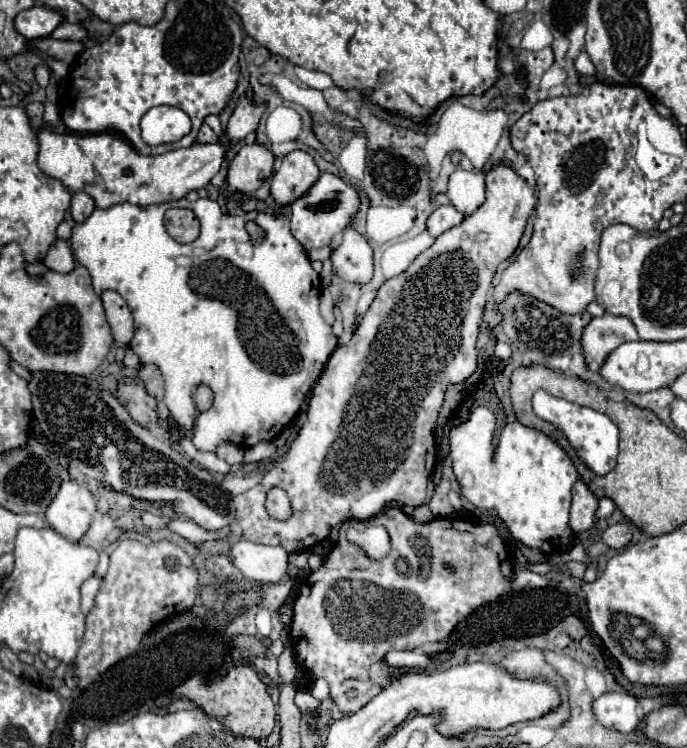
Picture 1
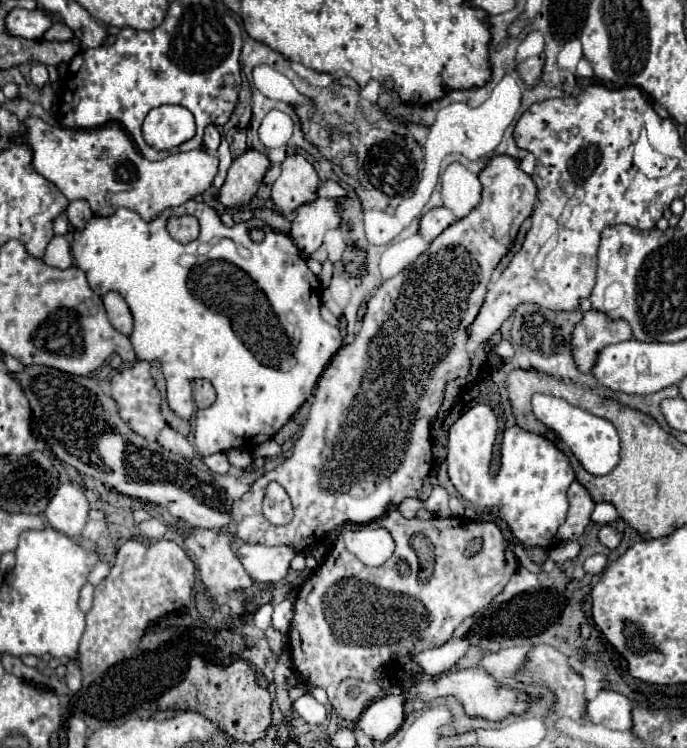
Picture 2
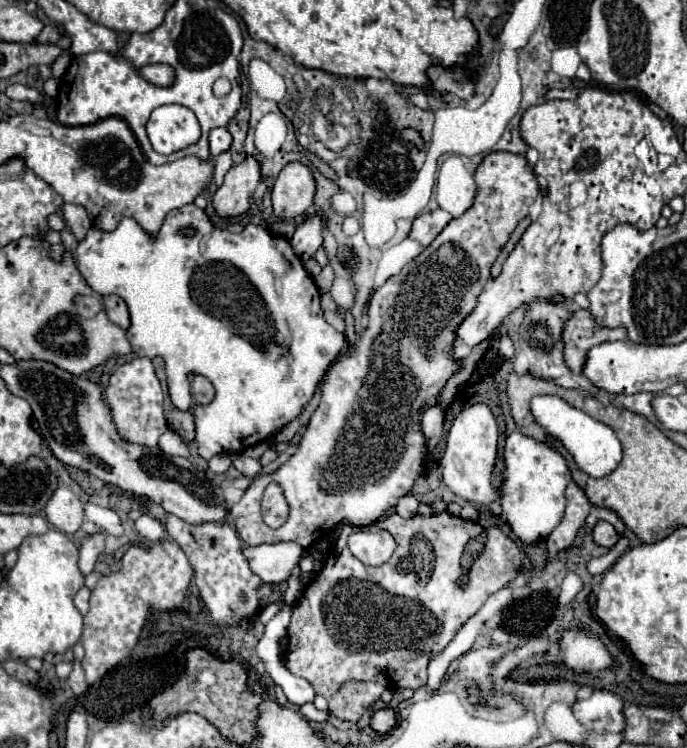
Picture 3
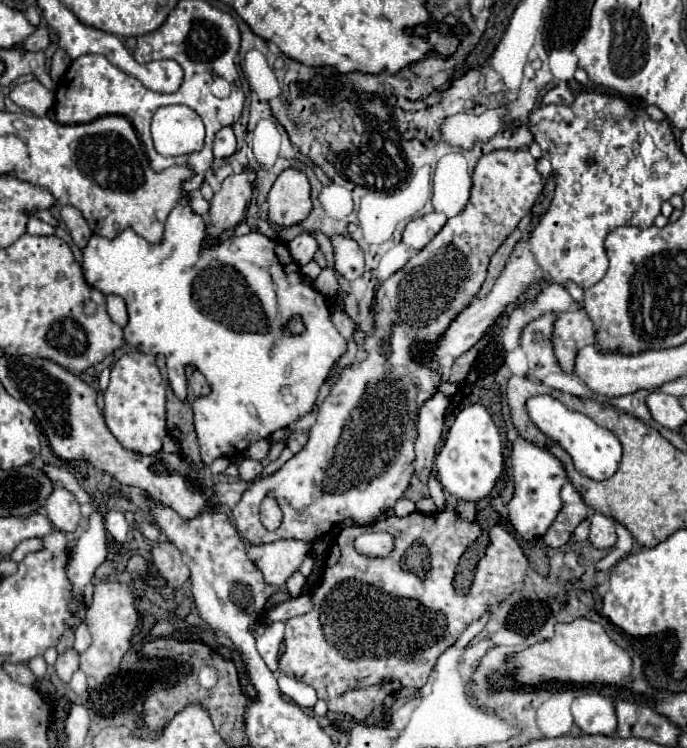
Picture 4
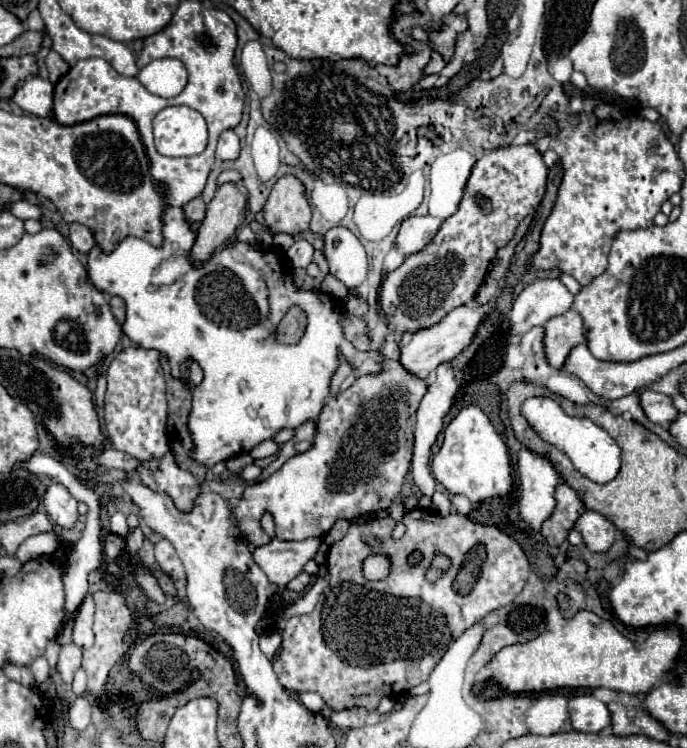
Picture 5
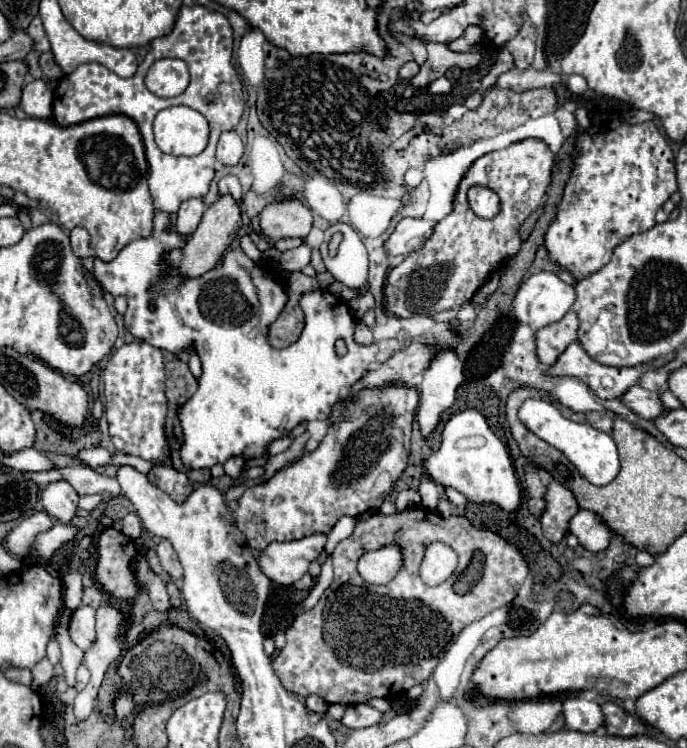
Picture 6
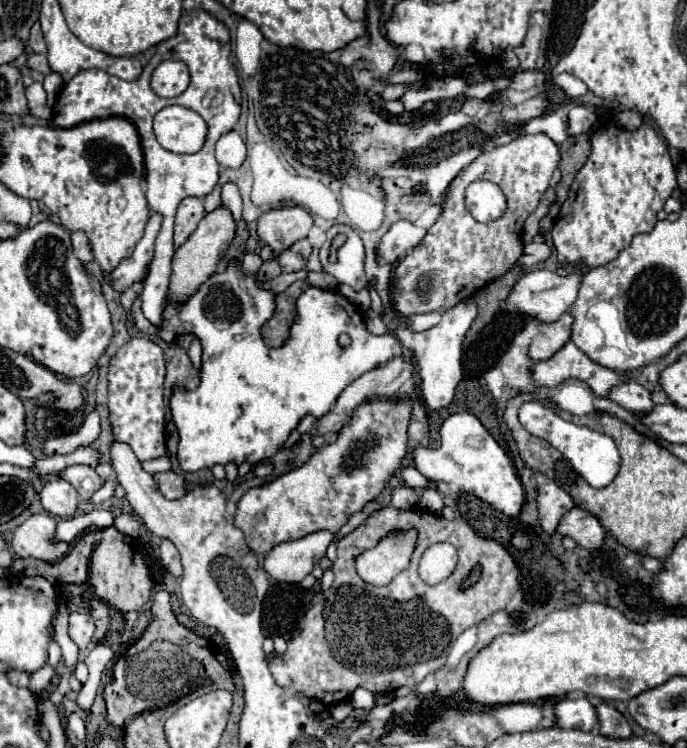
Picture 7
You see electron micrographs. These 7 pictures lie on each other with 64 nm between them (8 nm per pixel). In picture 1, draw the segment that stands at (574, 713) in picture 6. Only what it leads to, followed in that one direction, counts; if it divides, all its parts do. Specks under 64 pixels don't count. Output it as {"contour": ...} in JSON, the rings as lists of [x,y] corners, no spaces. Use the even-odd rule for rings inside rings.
{"contour":[[[606,692],[598,700],[594,700],[592,710],[602,726],[618,732],[632,732],[640,724],[636,716],[636,706],[636,698],[628,692]]]}

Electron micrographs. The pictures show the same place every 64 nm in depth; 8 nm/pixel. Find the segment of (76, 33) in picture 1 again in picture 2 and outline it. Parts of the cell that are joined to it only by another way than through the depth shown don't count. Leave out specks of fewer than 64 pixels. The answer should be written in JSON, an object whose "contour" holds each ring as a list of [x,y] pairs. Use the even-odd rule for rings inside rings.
{"contour":[[[54,22],[46,32],[44,32],[44,40],[54,40],[54,42],[64,42],[70,40],[74,36],[74,32],[62,24],[62,22]]]}

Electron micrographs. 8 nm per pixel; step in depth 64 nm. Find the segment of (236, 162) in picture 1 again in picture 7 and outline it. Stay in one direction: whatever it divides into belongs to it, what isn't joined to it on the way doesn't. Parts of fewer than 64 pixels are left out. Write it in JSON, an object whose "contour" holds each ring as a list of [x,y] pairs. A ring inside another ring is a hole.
{"contour":[[[224,206],[202,218],[198,228],[190,234],[190,238],[174,252],[172,276],[170,276],[170,284],[168,284],[168,292],[166,292],[166,302],[180,306],[198,292],[198,288],[216,272],[216,264],[226,254],[226,250],[234,238],[234,232],[236,232],[236,222],[234,222],[230,210],[226,210]]]}

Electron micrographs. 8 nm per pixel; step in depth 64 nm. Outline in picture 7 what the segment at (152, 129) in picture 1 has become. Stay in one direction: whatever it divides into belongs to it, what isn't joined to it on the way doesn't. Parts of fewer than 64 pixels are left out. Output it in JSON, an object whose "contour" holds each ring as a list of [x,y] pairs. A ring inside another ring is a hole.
{"contour":[[[166,106],[154,118],[154,134],[170,152],[198,152],[206,138],[206,124],[200,114],[184,106]]]}

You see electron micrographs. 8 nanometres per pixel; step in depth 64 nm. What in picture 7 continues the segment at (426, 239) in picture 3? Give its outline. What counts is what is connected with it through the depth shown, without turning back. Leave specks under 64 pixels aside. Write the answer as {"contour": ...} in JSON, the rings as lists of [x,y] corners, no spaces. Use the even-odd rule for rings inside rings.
{"contour":[[[406,220],[396,222],[382,236],[382,240],[378,244],[378,254],[382,256],[382,260],[386,264],[392,264],[398,258],[406,256],[424,238],[424,234],[426,234],[424,228],[416,228],[410,222],[406,222]]]}

